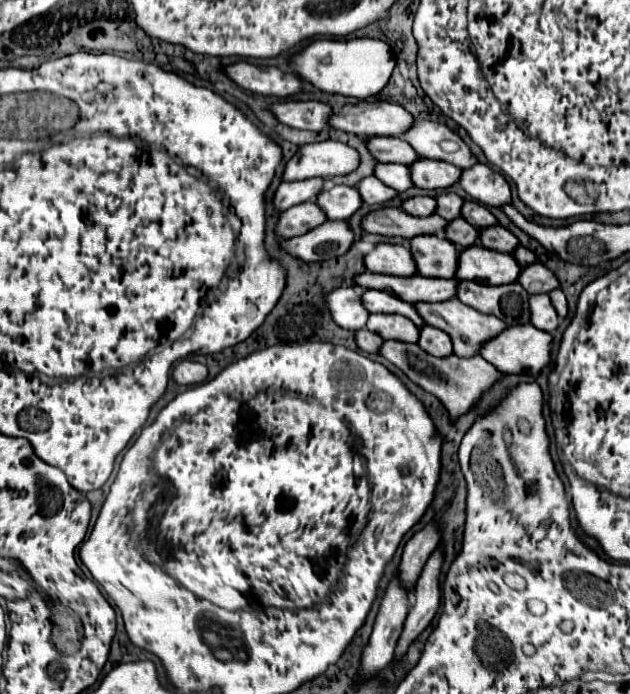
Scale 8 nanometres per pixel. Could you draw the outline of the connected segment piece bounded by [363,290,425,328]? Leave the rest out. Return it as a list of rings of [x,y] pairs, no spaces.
[[[365,290],[363,292],[363,304],[367,306],[367,310],[371,314],[401,314],[401,316],[409,318],[417,328],[425,326],[423,318],[419,316],[419,312],[413,304],[407,304],[399,298],[391,298],[379,290]]]

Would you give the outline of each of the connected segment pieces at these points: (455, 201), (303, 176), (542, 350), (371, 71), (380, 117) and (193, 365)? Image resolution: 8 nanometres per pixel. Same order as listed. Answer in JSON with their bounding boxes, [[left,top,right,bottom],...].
[[437,192,465,220],[283,140,361,180],[481,326,553,374],[291,38,395,98],[329,100,415,138],[173,360,207,384]]

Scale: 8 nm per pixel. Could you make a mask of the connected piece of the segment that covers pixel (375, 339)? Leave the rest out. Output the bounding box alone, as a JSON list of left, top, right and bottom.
[355,328,383,354]

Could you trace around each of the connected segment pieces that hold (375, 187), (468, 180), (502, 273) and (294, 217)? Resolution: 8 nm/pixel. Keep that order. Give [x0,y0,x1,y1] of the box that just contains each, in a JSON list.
[[359,176,399,204],[461,164,511,208],[457,246,521,286],[277,200,327,238]]

